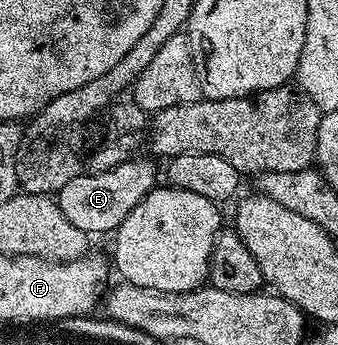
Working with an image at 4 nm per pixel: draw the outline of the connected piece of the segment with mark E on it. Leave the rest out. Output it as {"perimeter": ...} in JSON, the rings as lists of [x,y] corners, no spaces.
{"perimeter":[[[132,159],[100,173],[84,172],[83,177],[68,176],[65,187],[61,187],[57,194],[61,215],[65,215],[65,219],[69,219],[73,227],[85,231],[88,235],[114,234],[125,215],[129,215],[129,211],[133,211],[133,207],[137,207],[137,203],[141,203],[141,199],[145,199],[145,195],[149,195],[152,189],[156,188],[156,162],[139,160]]]}

